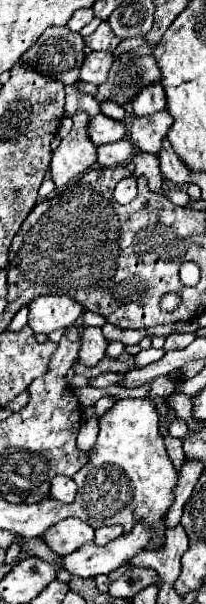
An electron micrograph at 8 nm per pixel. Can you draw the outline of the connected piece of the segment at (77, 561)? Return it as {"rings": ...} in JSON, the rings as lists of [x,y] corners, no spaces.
{"rings":[[[136,523],[136,527],[128,535],[122,535],[120,539],[114,539],[104,547],[96,543],[86,543],[72,555],[64,555],[60,563],[66,571],[78,577],[96,577],[100,573],[108,575],[114,569],[122,567],[124,561],[128,561],[130,557],[144,551],[150,539],[152,531],[142,523]]]}

